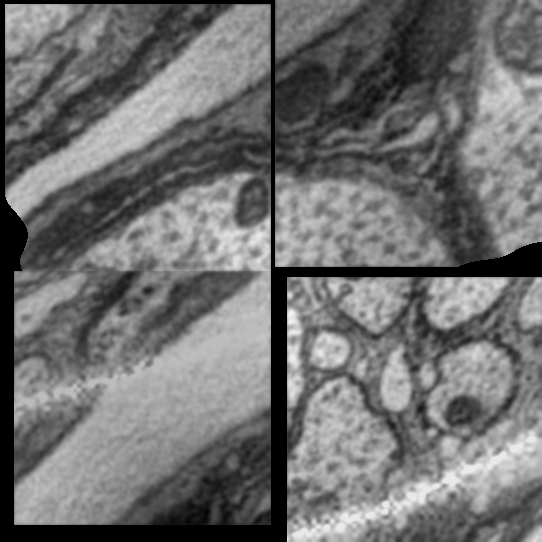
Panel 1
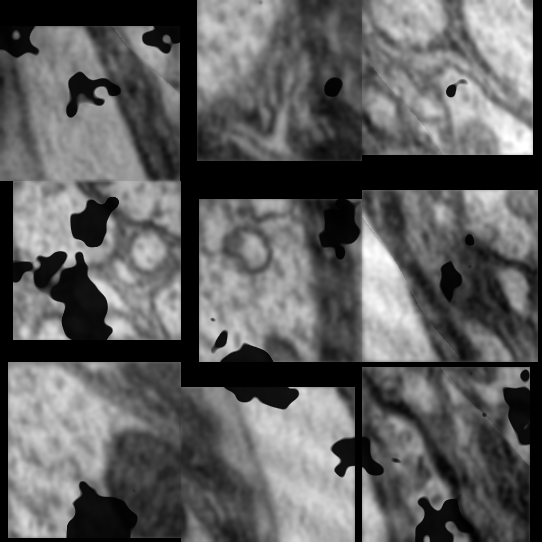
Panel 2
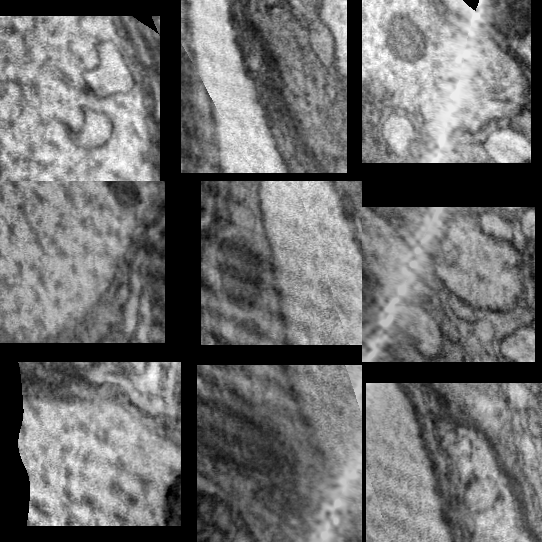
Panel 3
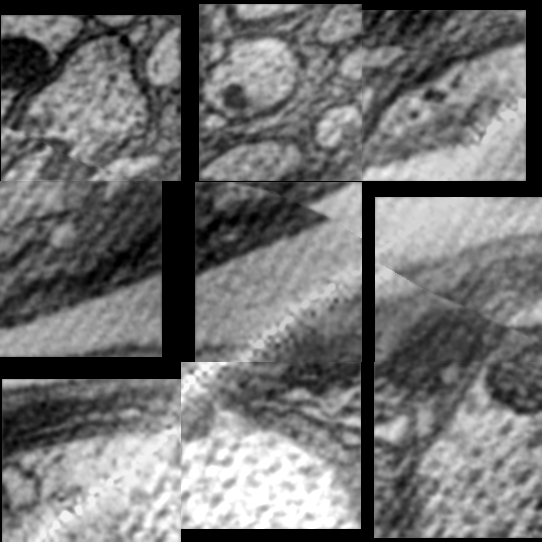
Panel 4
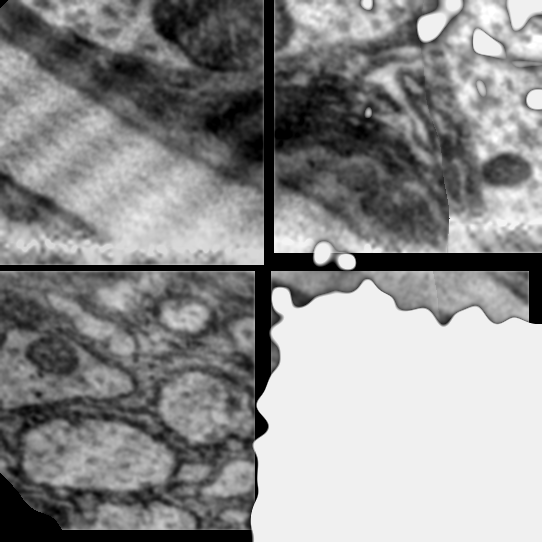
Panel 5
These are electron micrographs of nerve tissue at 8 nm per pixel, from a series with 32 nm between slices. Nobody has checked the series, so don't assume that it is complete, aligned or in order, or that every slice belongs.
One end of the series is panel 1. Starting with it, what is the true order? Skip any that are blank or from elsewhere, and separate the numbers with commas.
1, 4, 5, 2, 3

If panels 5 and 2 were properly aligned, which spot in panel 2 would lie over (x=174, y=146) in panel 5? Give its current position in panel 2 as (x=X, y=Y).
(x=259, y=471)

